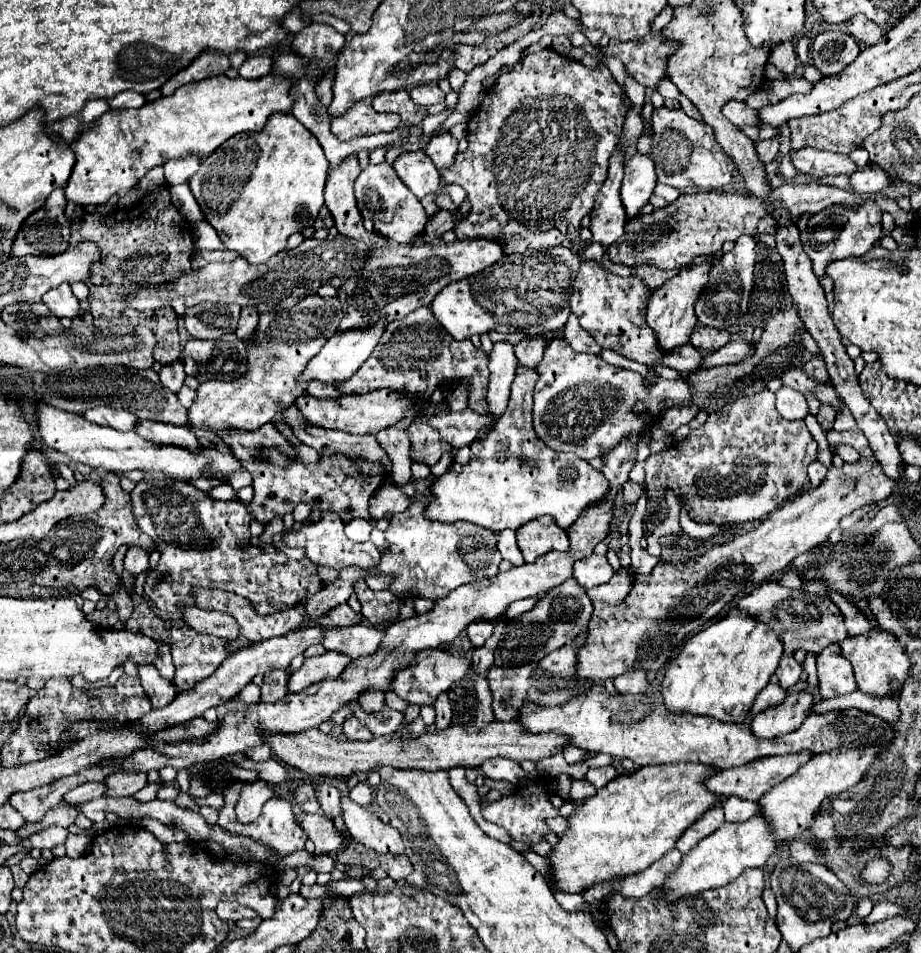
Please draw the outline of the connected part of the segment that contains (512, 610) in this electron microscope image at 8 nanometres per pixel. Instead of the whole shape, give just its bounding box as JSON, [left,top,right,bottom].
[501,599,537,621]

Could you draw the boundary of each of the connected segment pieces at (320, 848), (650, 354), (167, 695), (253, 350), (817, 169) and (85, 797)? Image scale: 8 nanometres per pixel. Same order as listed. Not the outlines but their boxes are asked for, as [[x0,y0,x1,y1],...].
[[297,813,349,855],[571,261,659,365],[137,665,179,709],[187,295,341,431],[791,149,857,177],[63,783,107,805]]

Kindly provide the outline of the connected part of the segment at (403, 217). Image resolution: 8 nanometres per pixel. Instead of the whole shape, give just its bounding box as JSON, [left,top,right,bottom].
[355,161,429,245]

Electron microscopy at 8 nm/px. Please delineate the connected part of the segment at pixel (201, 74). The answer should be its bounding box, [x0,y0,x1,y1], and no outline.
[161,53,229,95]

